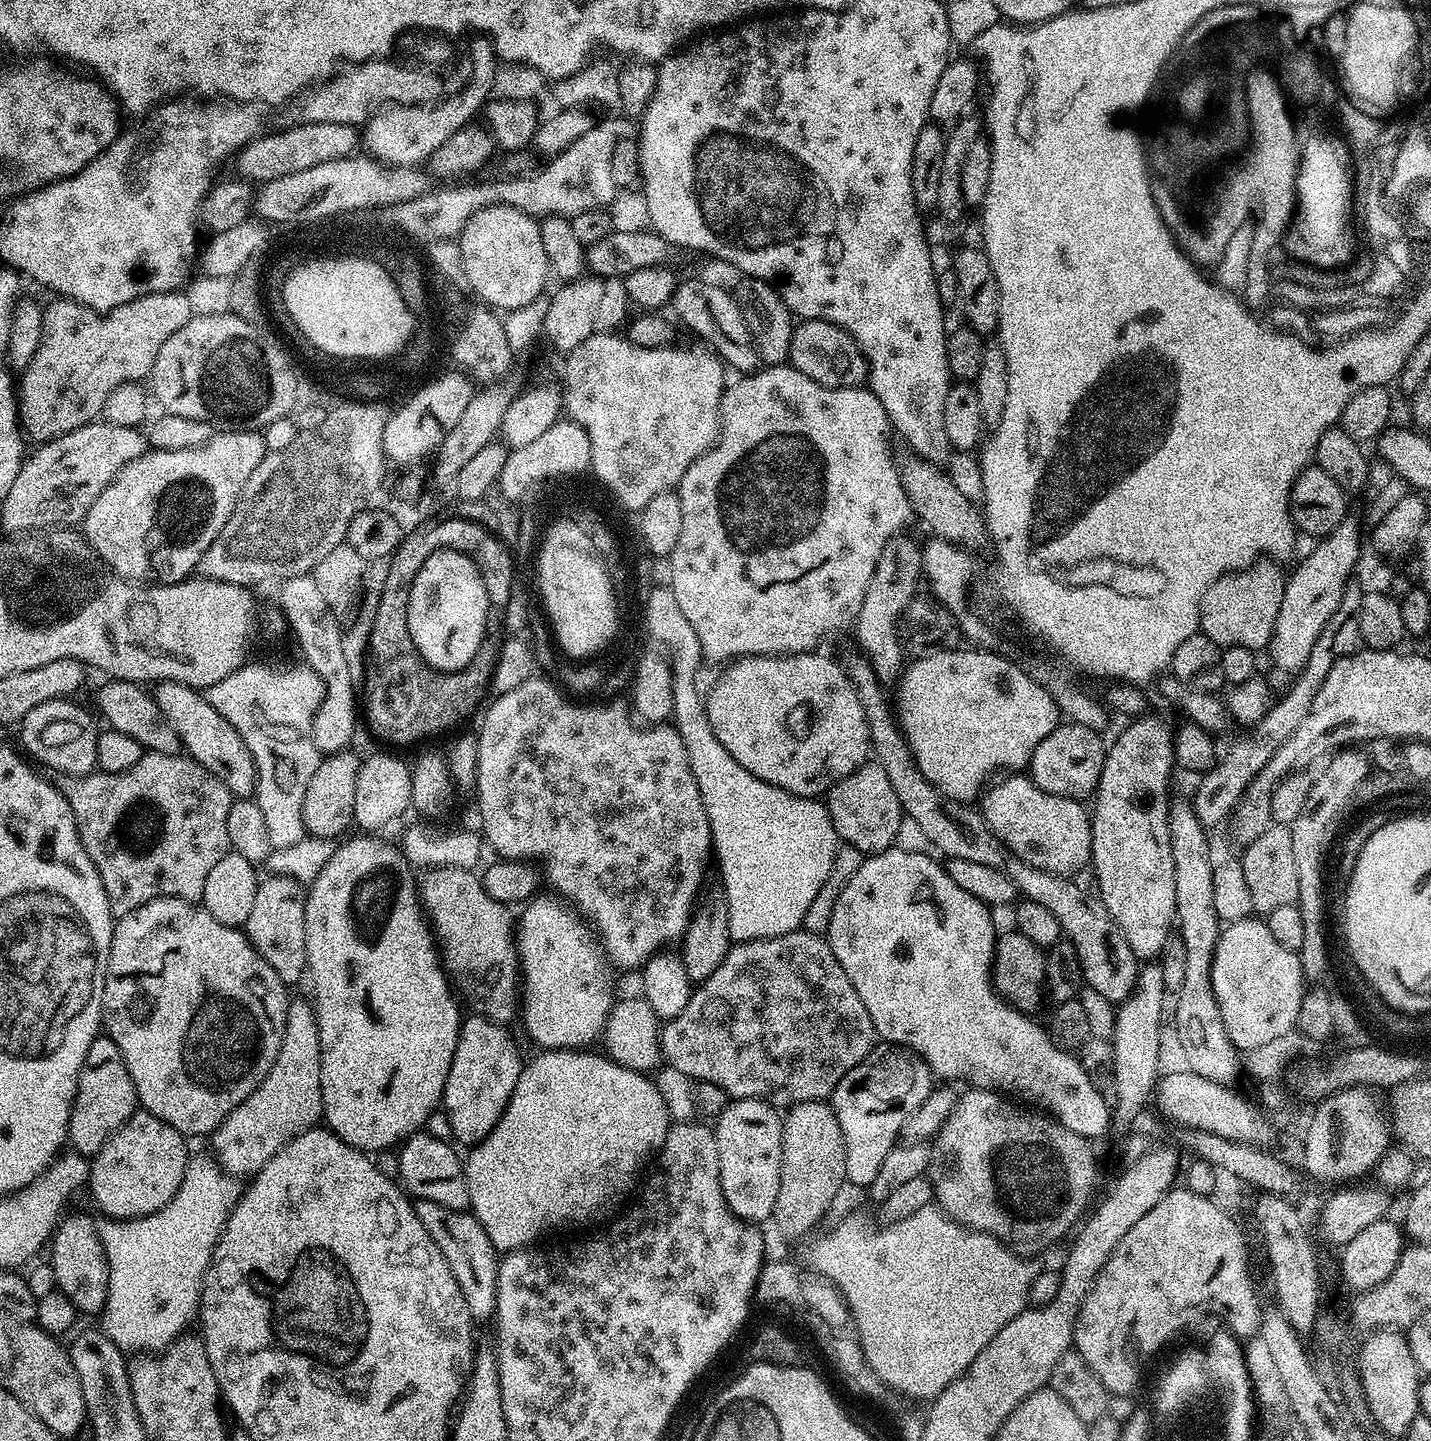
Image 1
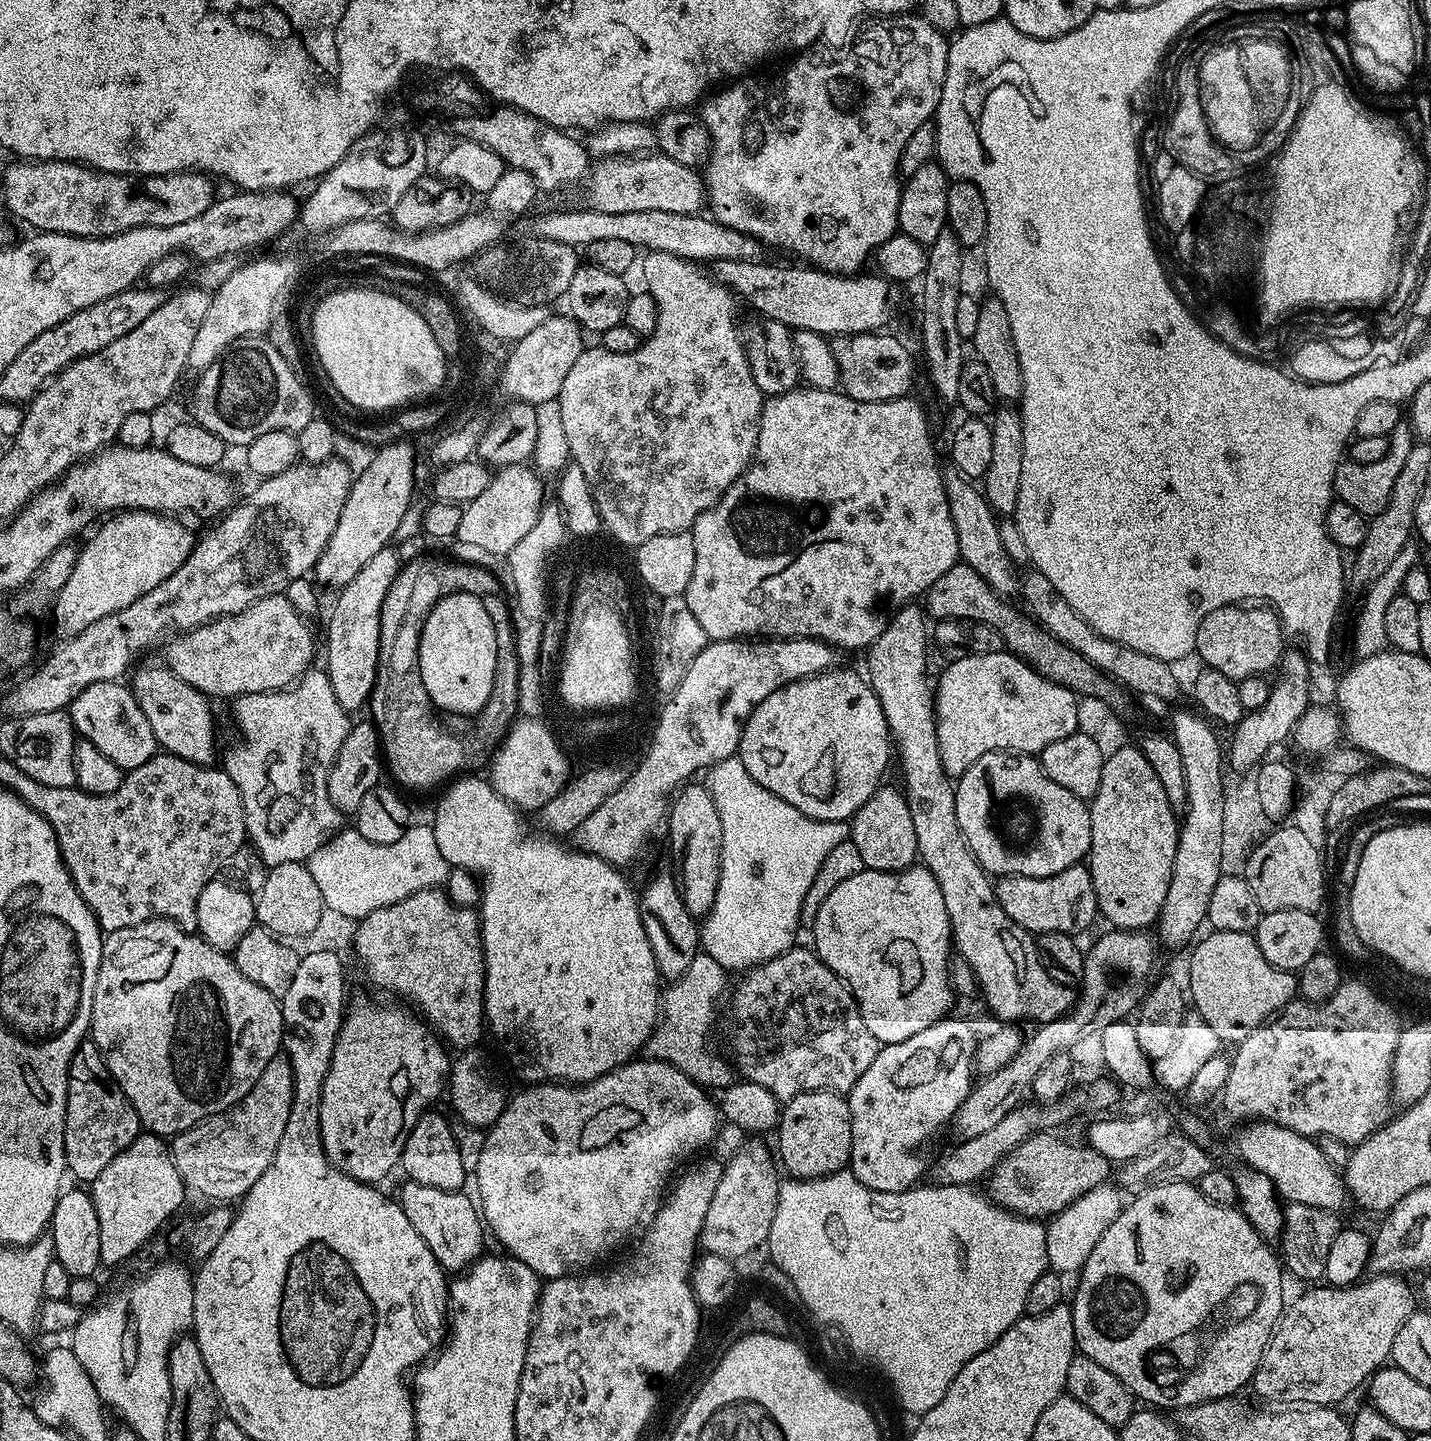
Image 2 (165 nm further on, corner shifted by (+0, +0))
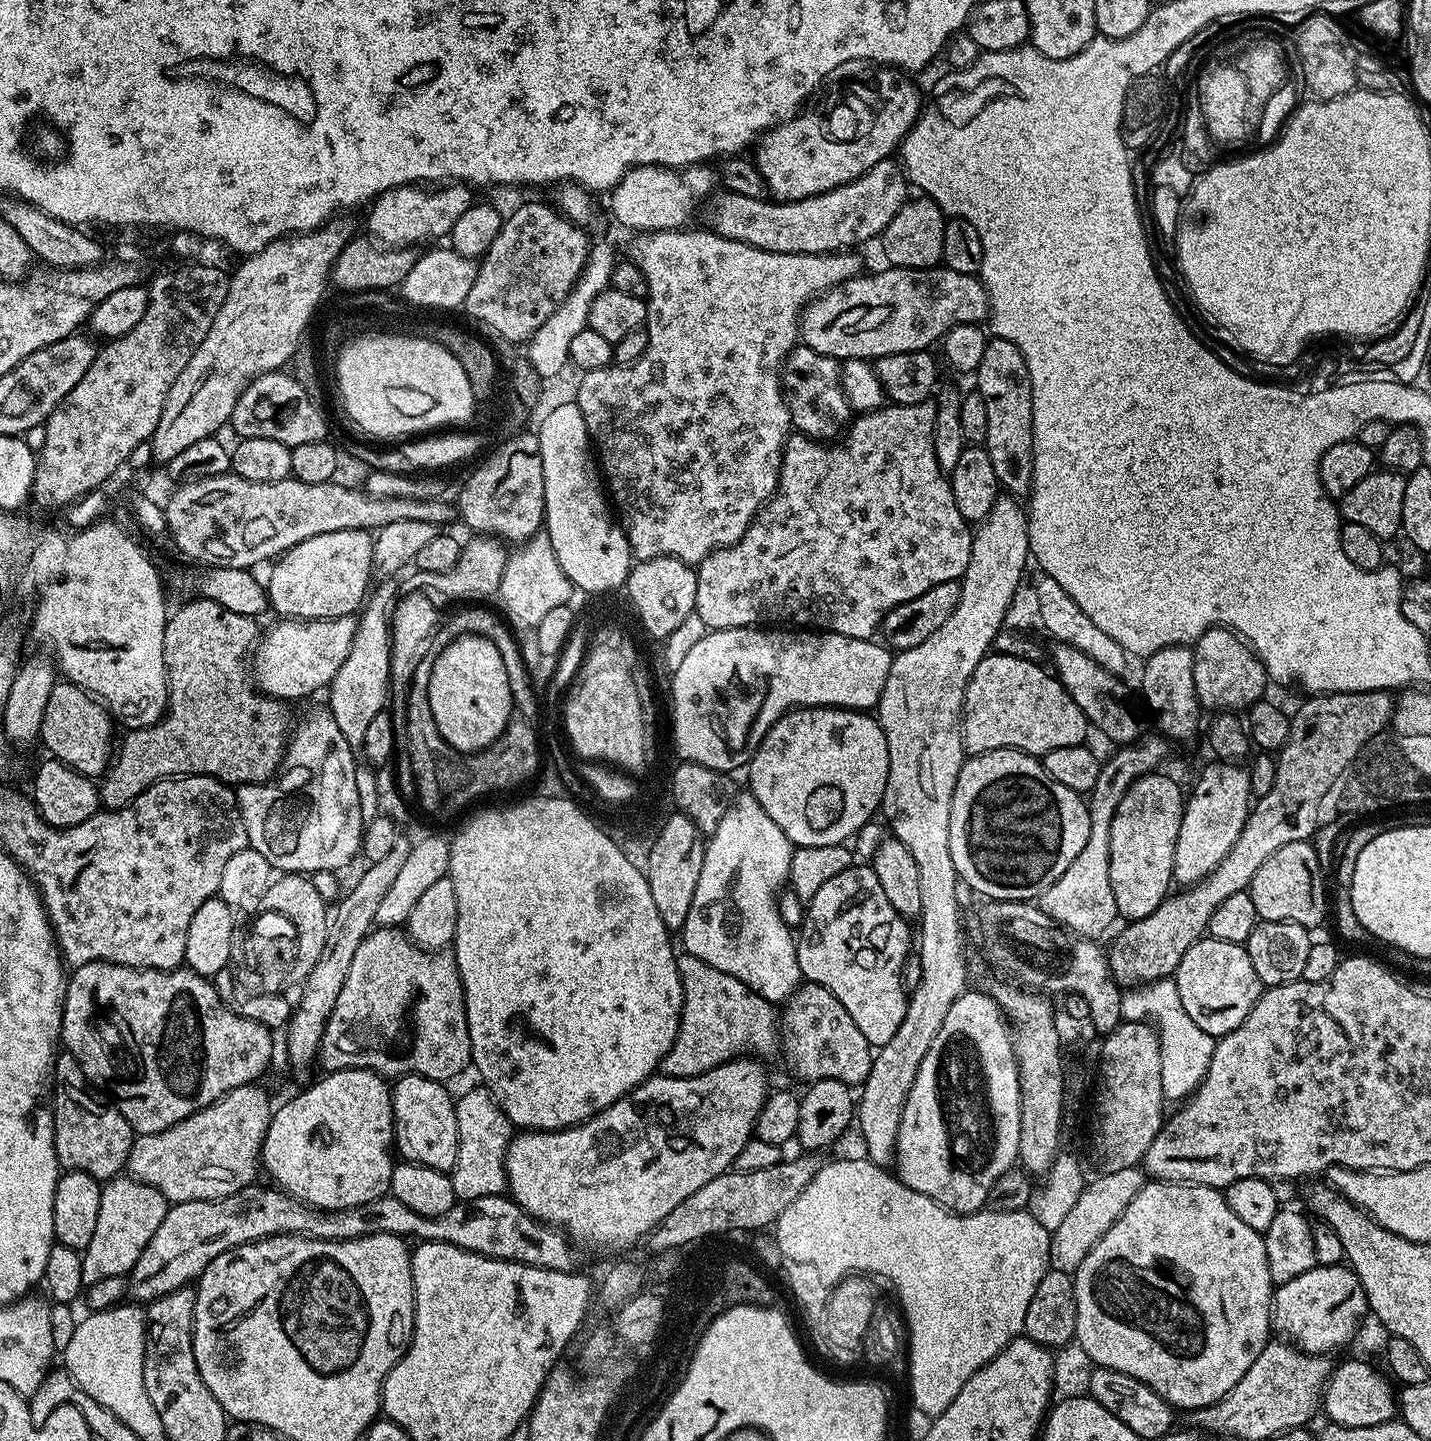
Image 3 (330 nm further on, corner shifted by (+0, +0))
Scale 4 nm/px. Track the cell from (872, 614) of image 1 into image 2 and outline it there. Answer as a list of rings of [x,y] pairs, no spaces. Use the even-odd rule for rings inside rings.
[[[909,602],[895,609],[882,634],[866,652],[866,679],[882,706],[882,714],[886,714],[895,755],[900,755],[900,768],[904,771],[902,791],[908,798],[910,818],[914,818],[916,850],[923,867],[934,874],[934,882],[942,890],[955,951],[972,967],[979,995],[984,995],[997,1021],[1036,1020],[1037,1025],[1048,1024],[1070,1011],[1074,992],[1048,973],[1033,933],[1018,926],[1002,910],[989,873],[974,858],[958,826],[956,789],[953,777],[940,764],[934,688],[930,680],[928,684],[930,628],[924,625],[925,609],[918,605]]]

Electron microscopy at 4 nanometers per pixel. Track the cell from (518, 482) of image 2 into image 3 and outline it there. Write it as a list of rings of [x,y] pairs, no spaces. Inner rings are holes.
[[[476,534],[471,537],[469,544],[465,543],[460,550],[458,562],[448,572],[442,574],[430,574],[419,570],[413,571],[413,576],[405,575],[398,584],[399,591],[423,592],[425,596],[431,596],[437,602],[448,600],[480,600],[483,596],[495,597],[500,590],[503,570],[510,555],[507,548],[497,537]]]

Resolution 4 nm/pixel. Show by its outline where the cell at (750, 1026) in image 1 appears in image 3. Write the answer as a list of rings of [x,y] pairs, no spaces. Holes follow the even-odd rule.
[[[801,983],[783,1008],[778,1016],[782,1029],[778,1044],[781,1049],[784,1047],[784,1060],[798,1079],[803,1082],[837,1080],[849,1086],[863,1085],[872,1069],[874,1049],[830,990],[817,984]]]

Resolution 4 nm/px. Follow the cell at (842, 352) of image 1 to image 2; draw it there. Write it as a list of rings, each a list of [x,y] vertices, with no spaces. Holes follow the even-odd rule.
[[[887,331],[863,332],[838,336],[831,341],[834,362],[838,362],[839,387],[844,395],[858,402],[886,402],[909,395],[916,380],[916,364],[912,352],[896,336]]]

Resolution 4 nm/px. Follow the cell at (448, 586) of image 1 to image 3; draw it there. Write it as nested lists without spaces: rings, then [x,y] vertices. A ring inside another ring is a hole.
[[[469,634],[451,641],[433,664],[428,686],[430,714],[453,753],[477,754],[503,734],[512,700],[505,663],[486,637]]]

